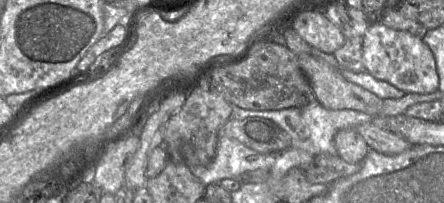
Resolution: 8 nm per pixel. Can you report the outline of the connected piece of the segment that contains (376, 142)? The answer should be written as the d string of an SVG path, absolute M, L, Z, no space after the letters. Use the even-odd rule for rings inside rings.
M373 123L361 124L355 129L365 139L370 149L375 149L382 154L400 154L412 146L400 135L381 129Z

